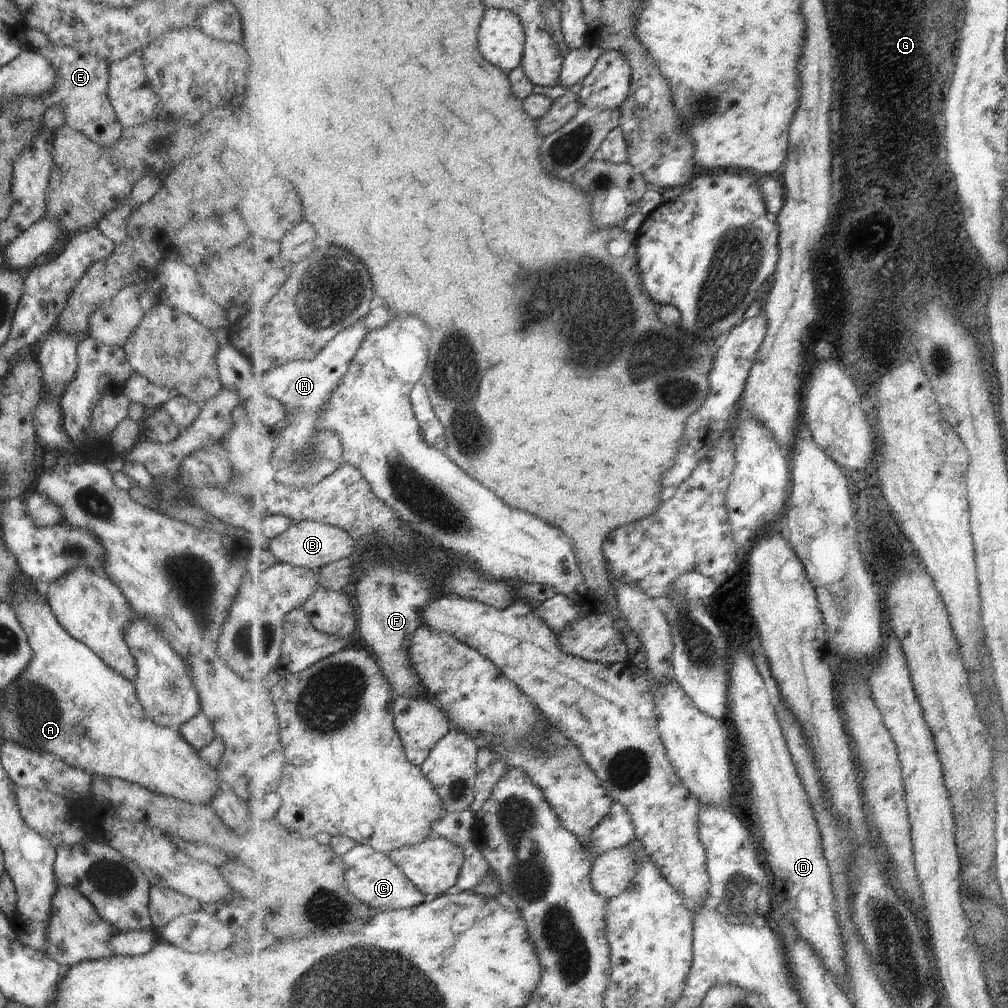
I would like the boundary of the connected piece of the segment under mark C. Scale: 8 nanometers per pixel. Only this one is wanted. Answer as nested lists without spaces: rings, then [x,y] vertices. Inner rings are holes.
[[[357,844],[349,852],[343,855],[346,866],[345,883],[346,887],[365,904],[371,908],[381,911],[394,911],[397,909],[408,909],[429,903],[435,900],[428,896],[418,885],[414,883],[403,872],[403,869],[395,864],[394,860],[387,853],[376,851],[367,845]]]

